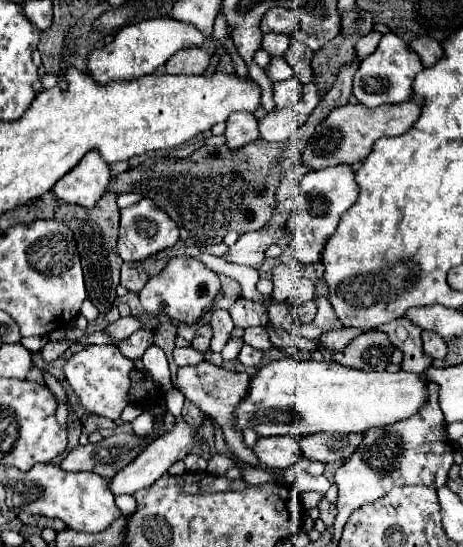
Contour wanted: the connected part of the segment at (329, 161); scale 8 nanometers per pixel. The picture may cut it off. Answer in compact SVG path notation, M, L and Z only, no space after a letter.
M415 100L403 102L403 104L387 104L383 108L367 108L363 104L345 104L339 108L333 108L331 114L315 128L315 134L309 138L305 148L305 160L307 166L313 170L327 168L327 166L339 166L339 164L353 164L359 160L365 160L369 152L373 150L375 140L381 136L399 136L413 128L421 114L421 104Z

